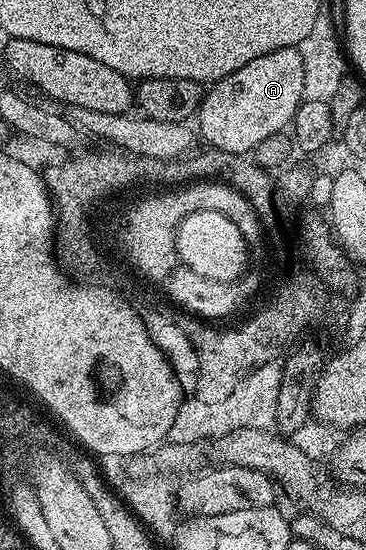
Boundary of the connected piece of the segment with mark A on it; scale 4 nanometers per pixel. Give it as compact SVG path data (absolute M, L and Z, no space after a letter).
M297 47L271 51L267 55L259 55L259 59L251 59L251 63L243 63L239 71L231 71L231 75L208 86L205 98L201 100L201 108L195 114L200 140L202 137L206 146L219 151L252 154L253 148L263 143L267 135L275 135L292 126L295 111L302 103L303 77L303 59Z

